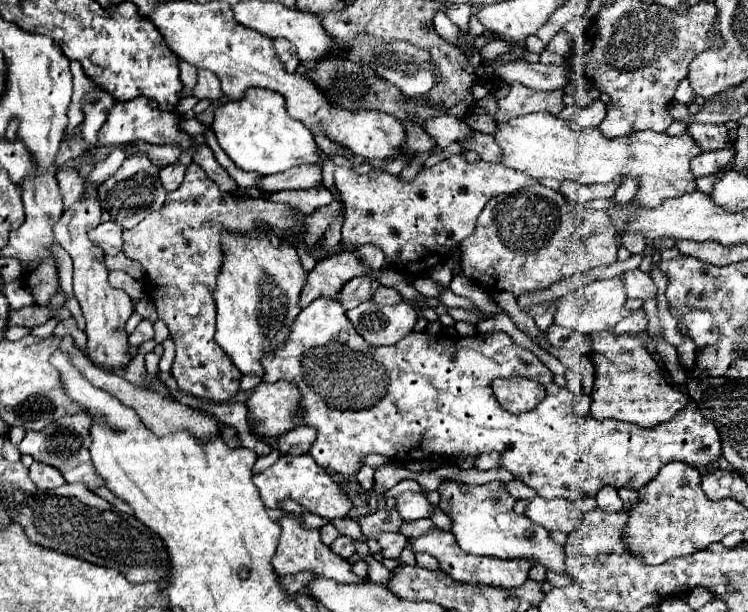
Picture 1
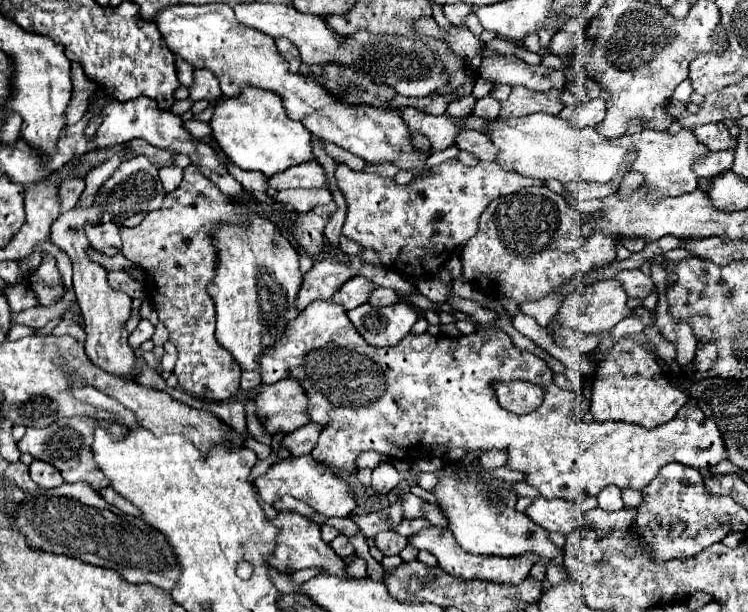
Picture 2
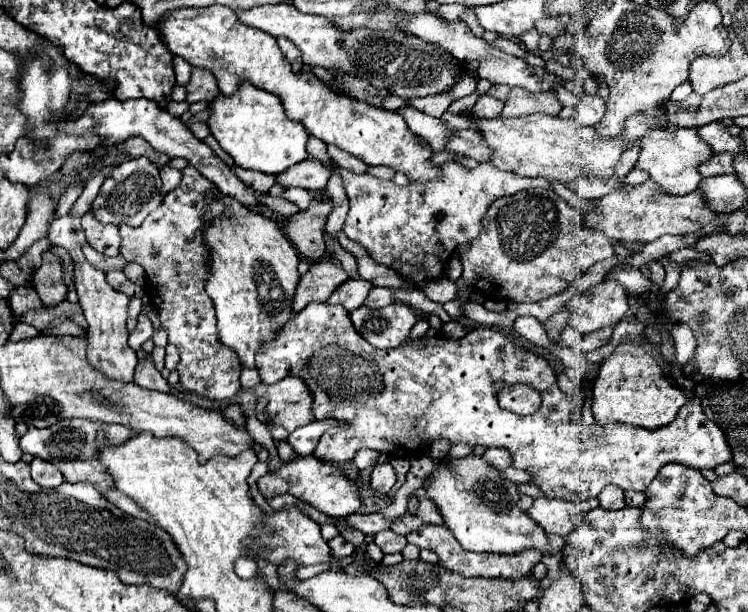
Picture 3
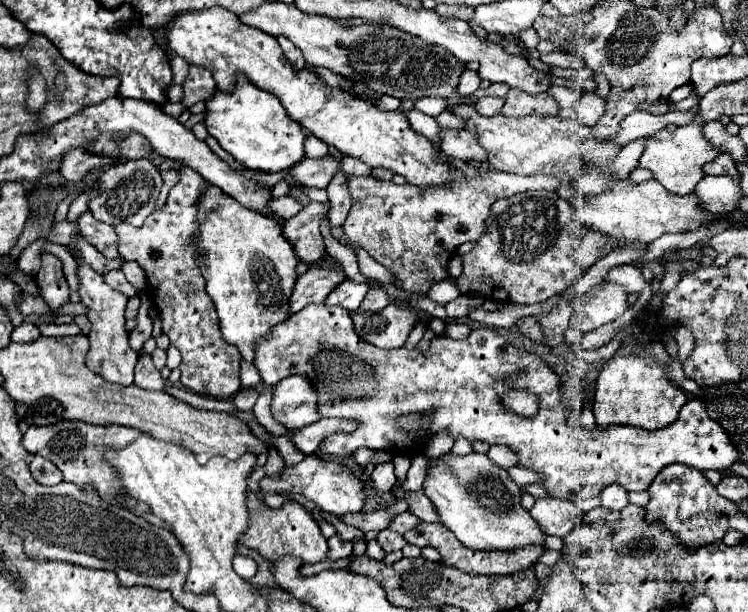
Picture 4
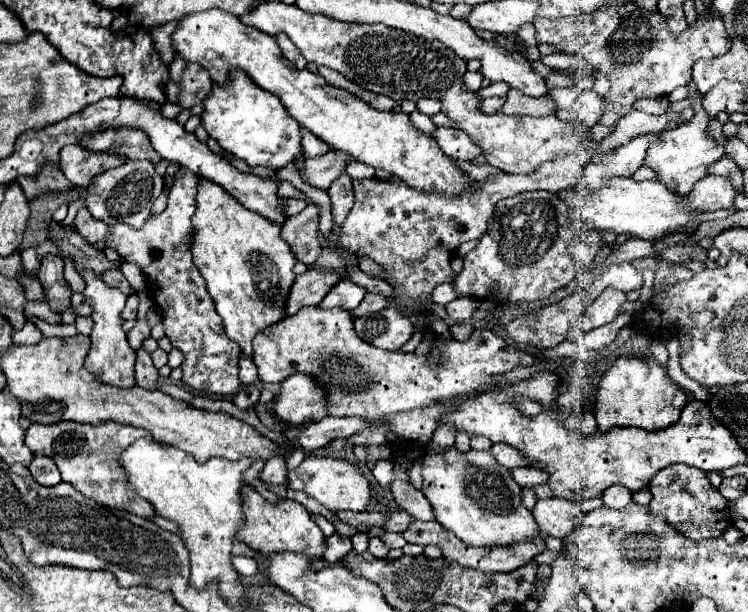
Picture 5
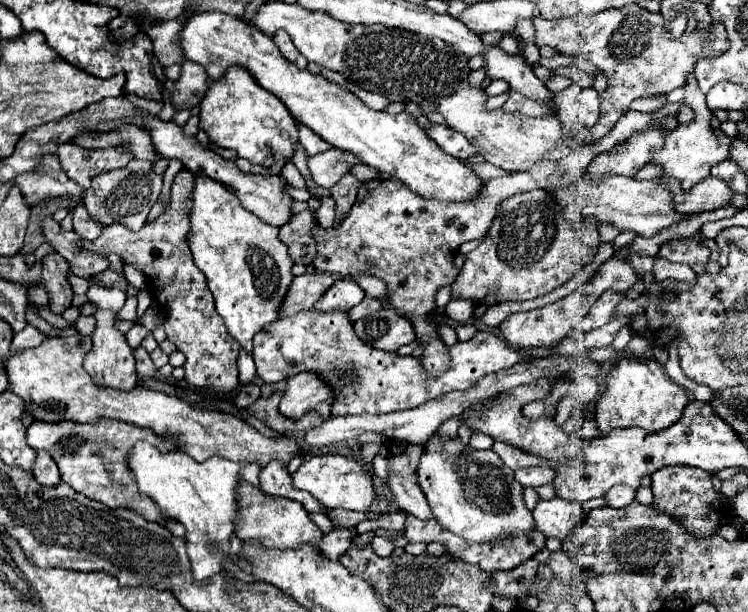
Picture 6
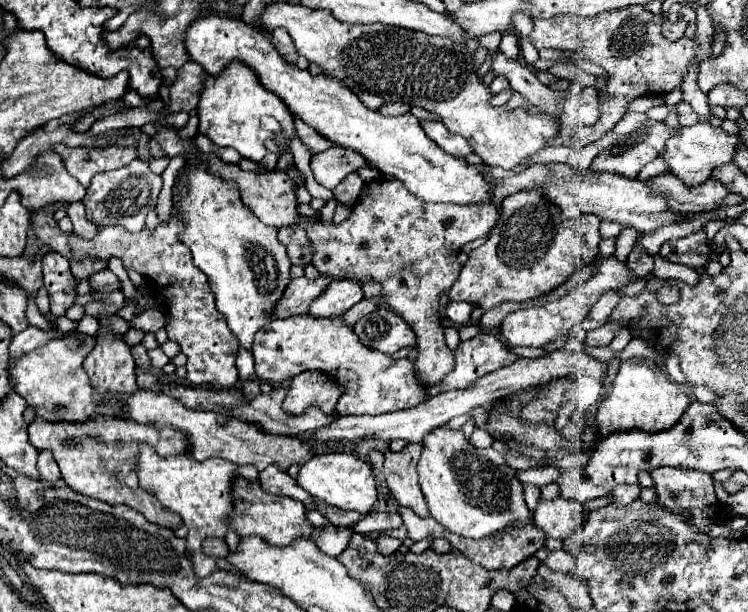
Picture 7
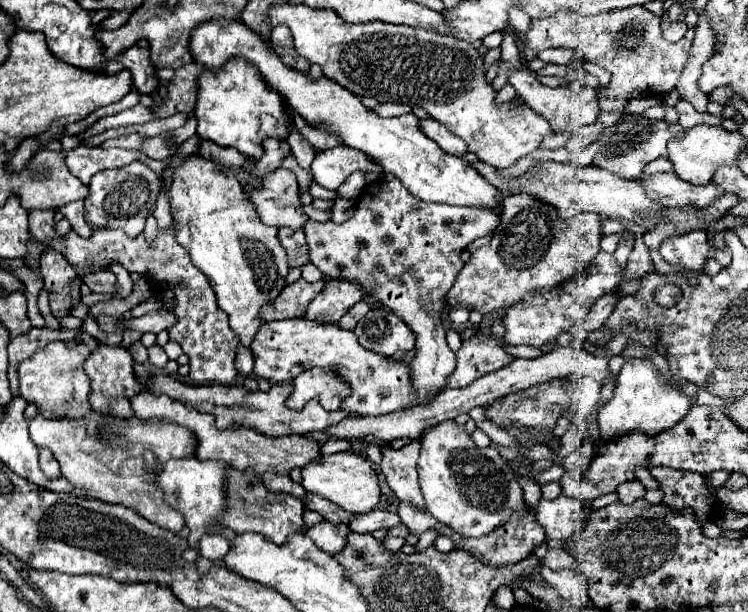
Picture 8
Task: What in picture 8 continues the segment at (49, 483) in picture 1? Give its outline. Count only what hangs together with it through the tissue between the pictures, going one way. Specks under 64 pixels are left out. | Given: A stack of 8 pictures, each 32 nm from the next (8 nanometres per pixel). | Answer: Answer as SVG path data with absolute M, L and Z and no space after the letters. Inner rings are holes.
M46 448L40 450L40 468L44 470L44 474L48 474L48 478L54 478L56 474L60 474L60 464L56 462L54 454Z

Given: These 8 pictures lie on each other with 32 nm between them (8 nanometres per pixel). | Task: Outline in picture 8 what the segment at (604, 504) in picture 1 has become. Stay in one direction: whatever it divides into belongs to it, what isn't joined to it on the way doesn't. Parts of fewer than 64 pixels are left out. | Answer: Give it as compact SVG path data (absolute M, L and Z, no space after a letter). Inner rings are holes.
M632 480L632 482L624 482L624 484L620 484L618 488L616 488L616 492L618 492L618 502L624 502L624 504L632 504L632 502L636 502L636 500L640 500L640 498L644 498L644 494L646 494L646 488L638 482L638 480Z

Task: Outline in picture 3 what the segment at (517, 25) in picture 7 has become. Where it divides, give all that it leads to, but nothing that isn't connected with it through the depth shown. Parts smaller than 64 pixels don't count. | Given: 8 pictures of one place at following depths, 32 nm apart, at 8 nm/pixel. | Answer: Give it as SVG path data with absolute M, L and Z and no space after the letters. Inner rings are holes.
M528 30L528 32L524 32L524 34L520 36L520 42L524 44L524 48L526 48L528 52L538 50L538 40L540 40L540 36L538 36L536 30Z

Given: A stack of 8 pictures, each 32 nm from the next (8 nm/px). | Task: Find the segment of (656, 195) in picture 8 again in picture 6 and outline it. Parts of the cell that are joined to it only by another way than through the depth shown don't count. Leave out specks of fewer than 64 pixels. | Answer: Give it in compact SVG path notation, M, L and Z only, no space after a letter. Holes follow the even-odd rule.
M708 176L704 182L698 182L688 192L682 190L680 182L676 182L674 178L656 178L654 182L666 186L672 192L674 206L676 210L680 210L680 214L718 210L722 206L728 206L728 198L732 198L732 190L728 190L728 184L712 176Z

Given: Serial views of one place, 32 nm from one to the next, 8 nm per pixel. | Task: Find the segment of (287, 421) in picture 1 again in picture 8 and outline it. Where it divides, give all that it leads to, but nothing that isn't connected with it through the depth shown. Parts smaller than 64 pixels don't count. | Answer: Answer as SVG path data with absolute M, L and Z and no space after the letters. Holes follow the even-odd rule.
M312 368L300 374L294 382L294 392L288 398L288 406L302 410L312 398L320 398L320 404L326 410L338 410L342 400L350 396L350 386L336 372L324 368Z

